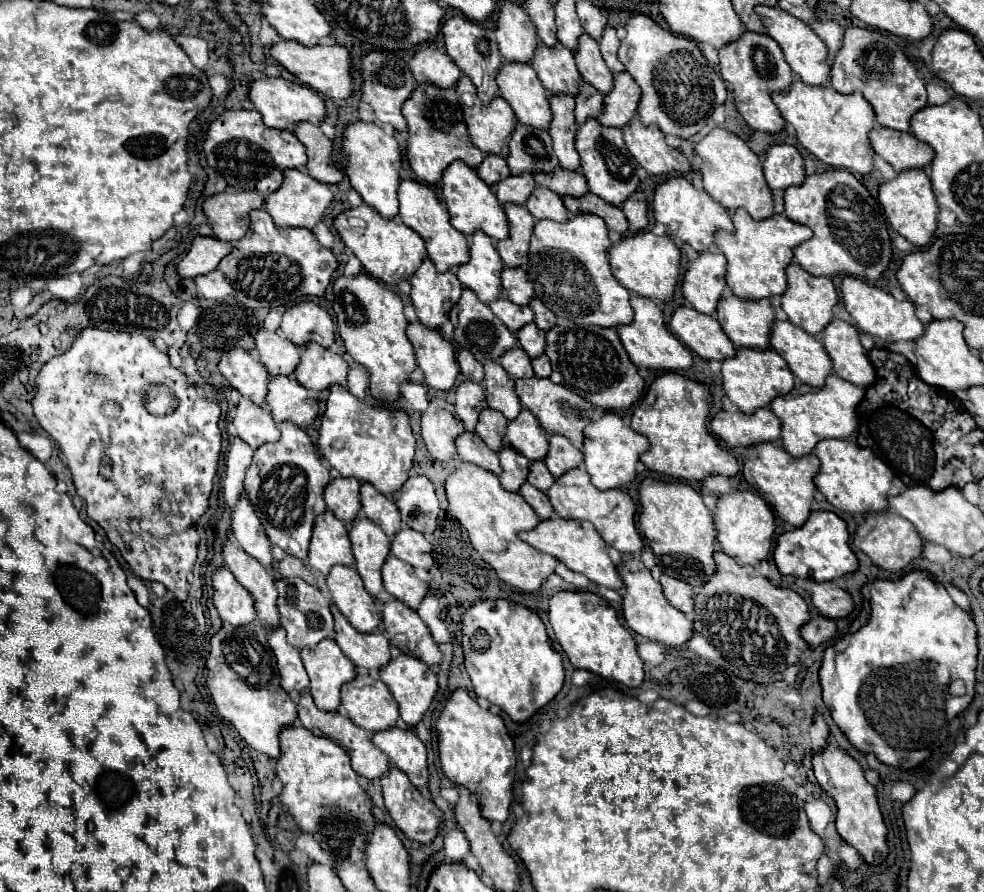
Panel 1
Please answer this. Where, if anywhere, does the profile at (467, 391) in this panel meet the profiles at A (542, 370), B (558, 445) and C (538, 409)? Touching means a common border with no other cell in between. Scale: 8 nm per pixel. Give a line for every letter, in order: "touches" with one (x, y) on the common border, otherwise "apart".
A: apart
B: apart
C: apart

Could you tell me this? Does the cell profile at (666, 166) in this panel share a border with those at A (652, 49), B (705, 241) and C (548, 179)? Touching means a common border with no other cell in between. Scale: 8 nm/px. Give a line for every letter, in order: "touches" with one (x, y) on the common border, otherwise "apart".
A: touches (652, 124)
B: touches (678, 173)
C: apart

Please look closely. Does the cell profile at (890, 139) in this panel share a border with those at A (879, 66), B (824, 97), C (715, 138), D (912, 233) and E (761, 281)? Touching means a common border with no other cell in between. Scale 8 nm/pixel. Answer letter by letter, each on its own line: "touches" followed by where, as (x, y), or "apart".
A: touches (892, 128)
B: touches (869, 139)
C: apart
D: touches (911, 167)
E: apart

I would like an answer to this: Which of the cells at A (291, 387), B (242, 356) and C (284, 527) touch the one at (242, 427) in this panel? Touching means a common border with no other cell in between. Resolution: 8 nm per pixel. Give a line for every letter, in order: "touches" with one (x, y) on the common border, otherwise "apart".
A: touches (271, 414)
B: touches (252, 400)
C: touches (272, 441)

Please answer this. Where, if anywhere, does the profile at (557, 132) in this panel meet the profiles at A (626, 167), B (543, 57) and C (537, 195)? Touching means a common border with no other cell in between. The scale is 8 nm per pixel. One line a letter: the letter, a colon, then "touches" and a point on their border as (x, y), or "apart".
A: touches (575, 147)
B: touches (561, 92)
C: apart

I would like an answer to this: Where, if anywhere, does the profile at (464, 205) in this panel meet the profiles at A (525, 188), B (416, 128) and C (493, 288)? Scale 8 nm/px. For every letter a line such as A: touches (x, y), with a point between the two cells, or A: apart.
A: touches (495, 195)
B: touches (452, 162)
C: touches (485, 234)

